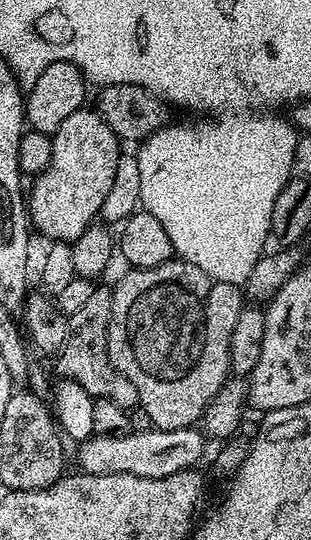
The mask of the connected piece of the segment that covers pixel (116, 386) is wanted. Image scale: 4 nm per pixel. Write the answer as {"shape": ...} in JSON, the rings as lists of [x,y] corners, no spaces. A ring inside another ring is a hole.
{"shape":[[[97,284],[92,290],[90,300],[78,307],[74,315],[68,318],[68,334],[66,343],[60,348],[60,352],[55,354],[57,374],[66,380],[73,380],[74,383],[81,384],[82,387],[93,397],[108,397],[118,407],[129,410],[138,403],[138,391],[134,391],[134,383],[126,379],[113,366],[110,355],[104,357],[108,352],[108,328],[110,327],[110,315],[112,314],[112,290],[106,284]]]}

